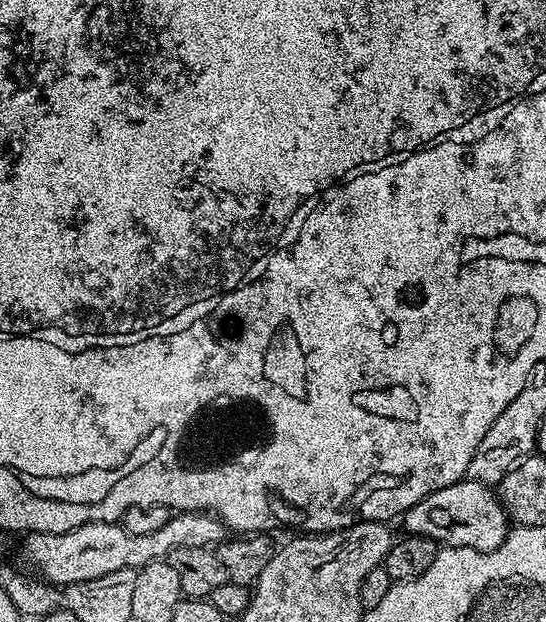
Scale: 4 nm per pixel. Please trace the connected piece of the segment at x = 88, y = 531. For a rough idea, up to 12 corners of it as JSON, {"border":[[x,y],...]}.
{"border":[[208,512],[171,515],[152,534],[88,522],[31,532],[26,560],[65,586],[210,548],[228,529]]}

